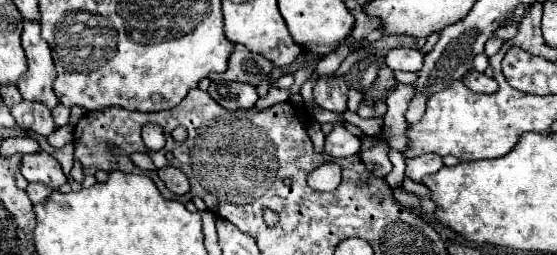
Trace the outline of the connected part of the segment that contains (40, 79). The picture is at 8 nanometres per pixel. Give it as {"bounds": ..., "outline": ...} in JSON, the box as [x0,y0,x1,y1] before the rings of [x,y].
{"bounds":[20,20,58,108],"outline":[[[24,20],[22,32],[22,48],[28,58],[28,72],[20,78],[20,94],[26,100],[40,100],[54,108],[58,98],[52,92],[52,82],[56,80],[56,68],[52,62],[50,46],[40,36],[40,24]]]}

